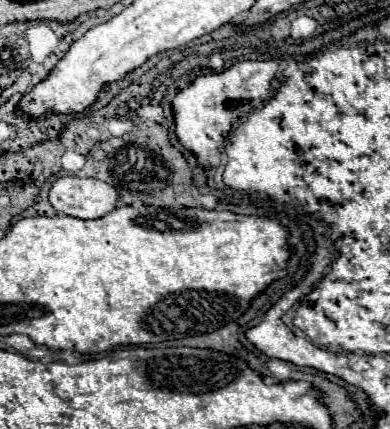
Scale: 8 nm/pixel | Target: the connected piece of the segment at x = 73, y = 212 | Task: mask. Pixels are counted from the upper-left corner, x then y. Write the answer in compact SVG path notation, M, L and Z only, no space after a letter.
M61 176L49 190L49 202L57 214L83 220L101 218L119 206L119 192L97 178Z

